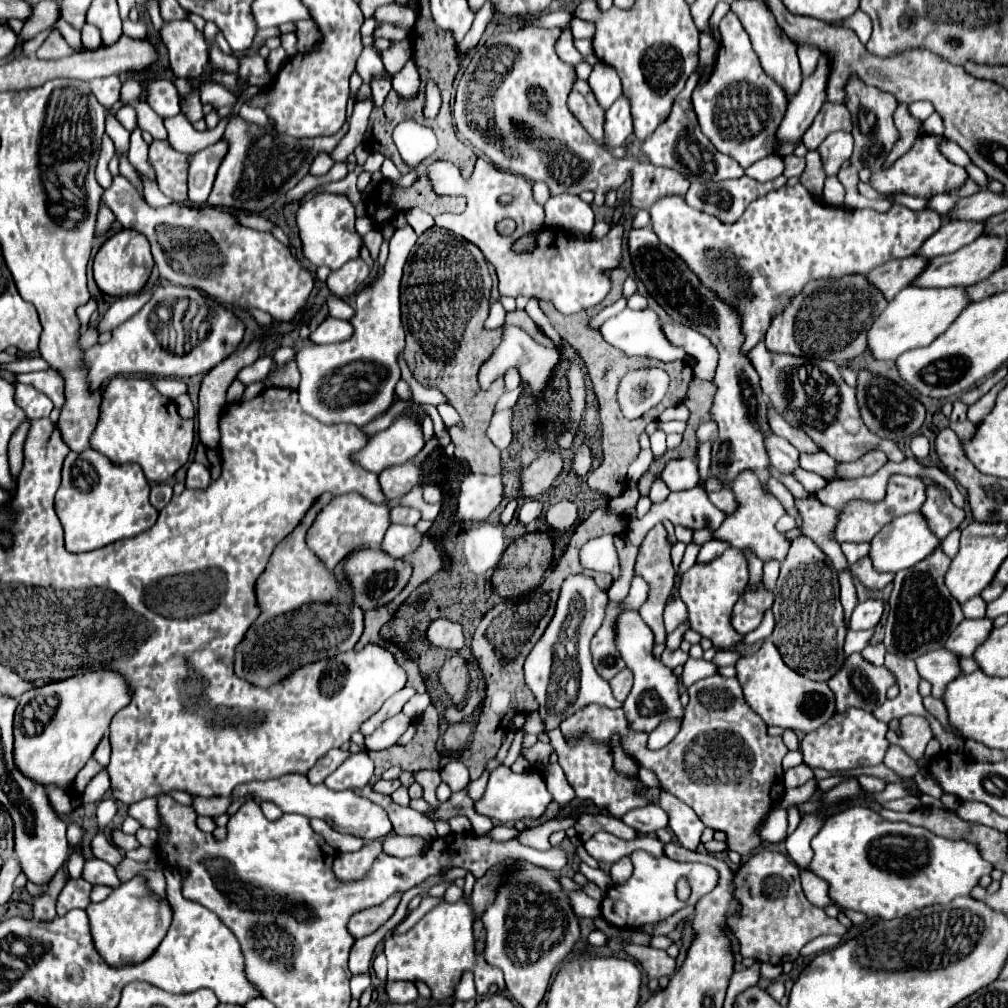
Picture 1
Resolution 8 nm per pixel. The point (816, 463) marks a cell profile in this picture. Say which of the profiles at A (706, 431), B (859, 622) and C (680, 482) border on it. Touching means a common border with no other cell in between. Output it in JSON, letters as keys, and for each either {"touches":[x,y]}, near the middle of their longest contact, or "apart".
{"A":"apart","B":"apart","C":"apart"}

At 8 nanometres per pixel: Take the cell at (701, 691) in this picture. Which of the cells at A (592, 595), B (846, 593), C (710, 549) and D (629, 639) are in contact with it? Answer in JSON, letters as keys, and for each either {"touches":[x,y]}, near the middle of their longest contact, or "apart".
{"A":{"touches":[589,705]},"B":"apart","C":"apart","D":{"touches":[631,724]}}

